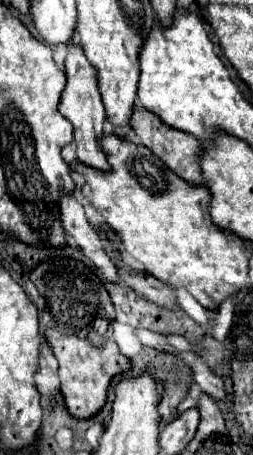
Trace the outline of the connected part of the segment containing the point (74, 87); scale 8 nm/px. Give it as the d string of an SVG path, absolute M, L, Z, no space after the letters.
M68 40L64 44L66 48L66 78L68 84L62 92L62 100L60 100L60 112L64 118L68 118L74 126L74 140L78 144L78 160L86 166L98 168L98 170L110 170L110 164L106 162L106 156L102 152L100 146L100 136L102 136L102 124L104 124L104 104L98 92L98 84L96 84L96 70L88 64L86 54L82 52L80 44L76 44L76 40Z

